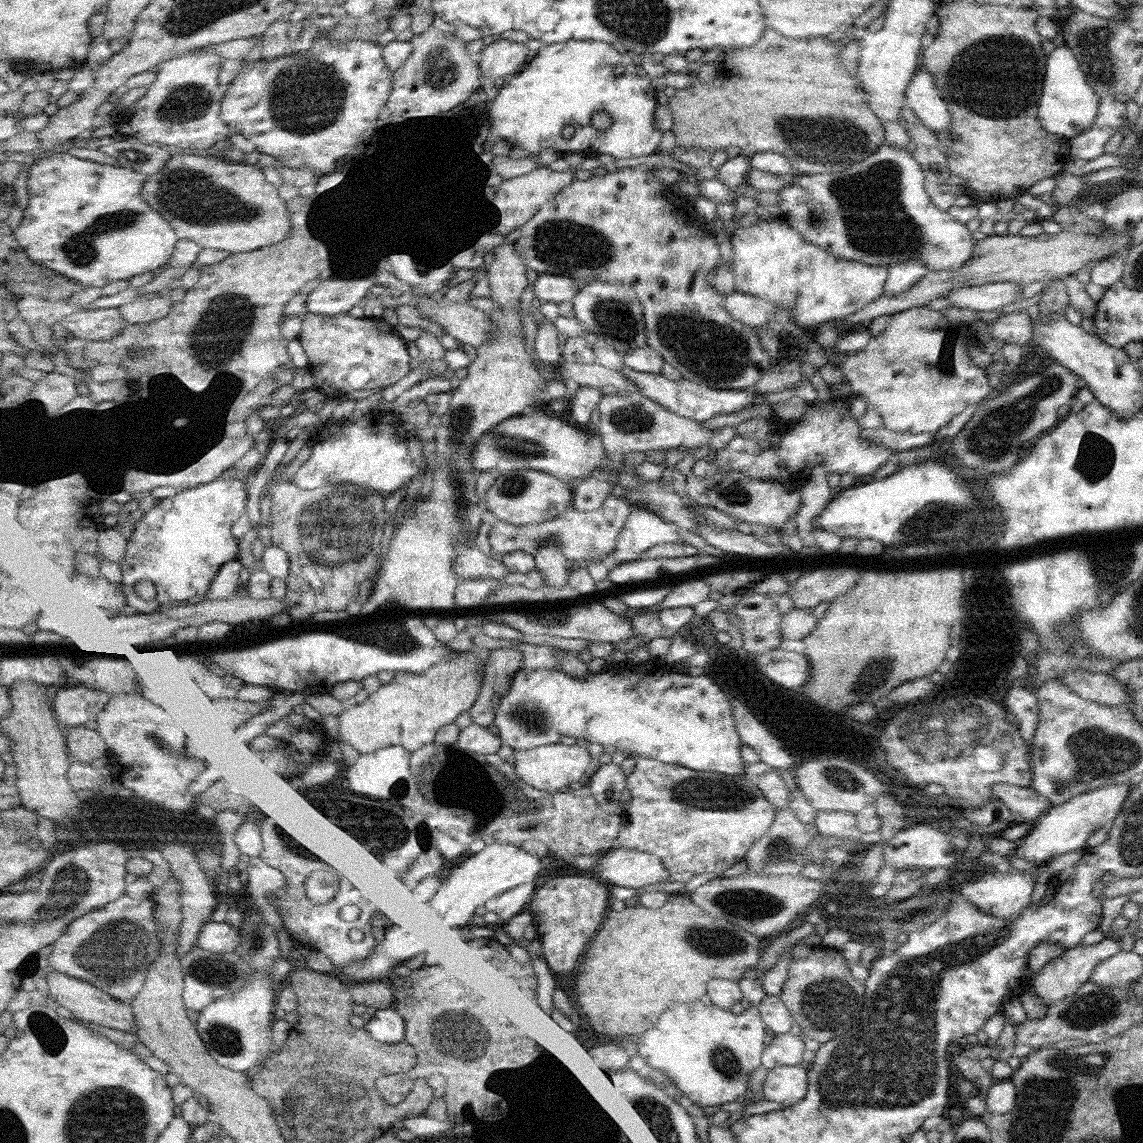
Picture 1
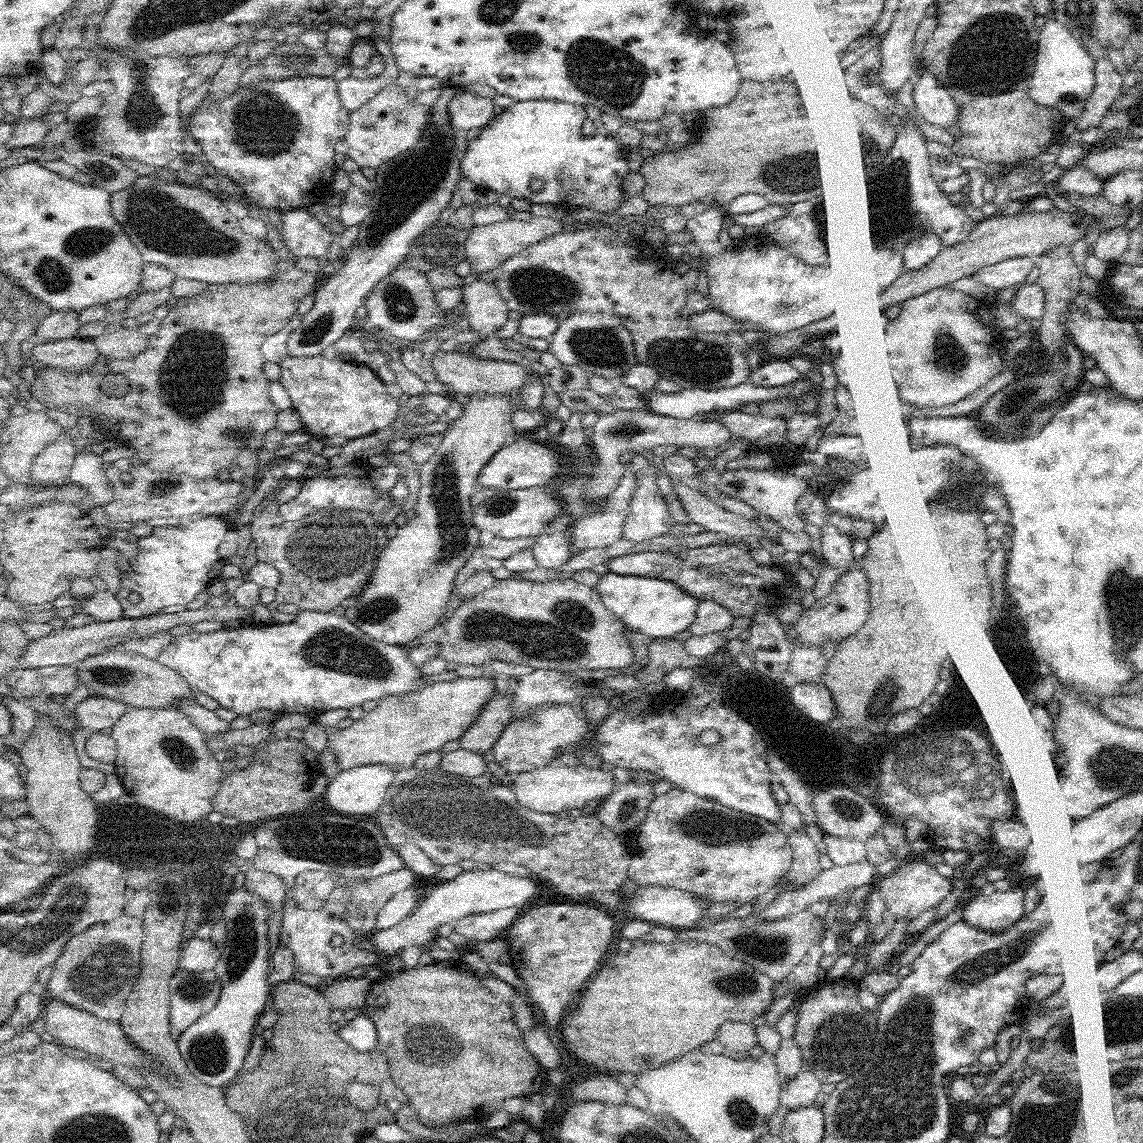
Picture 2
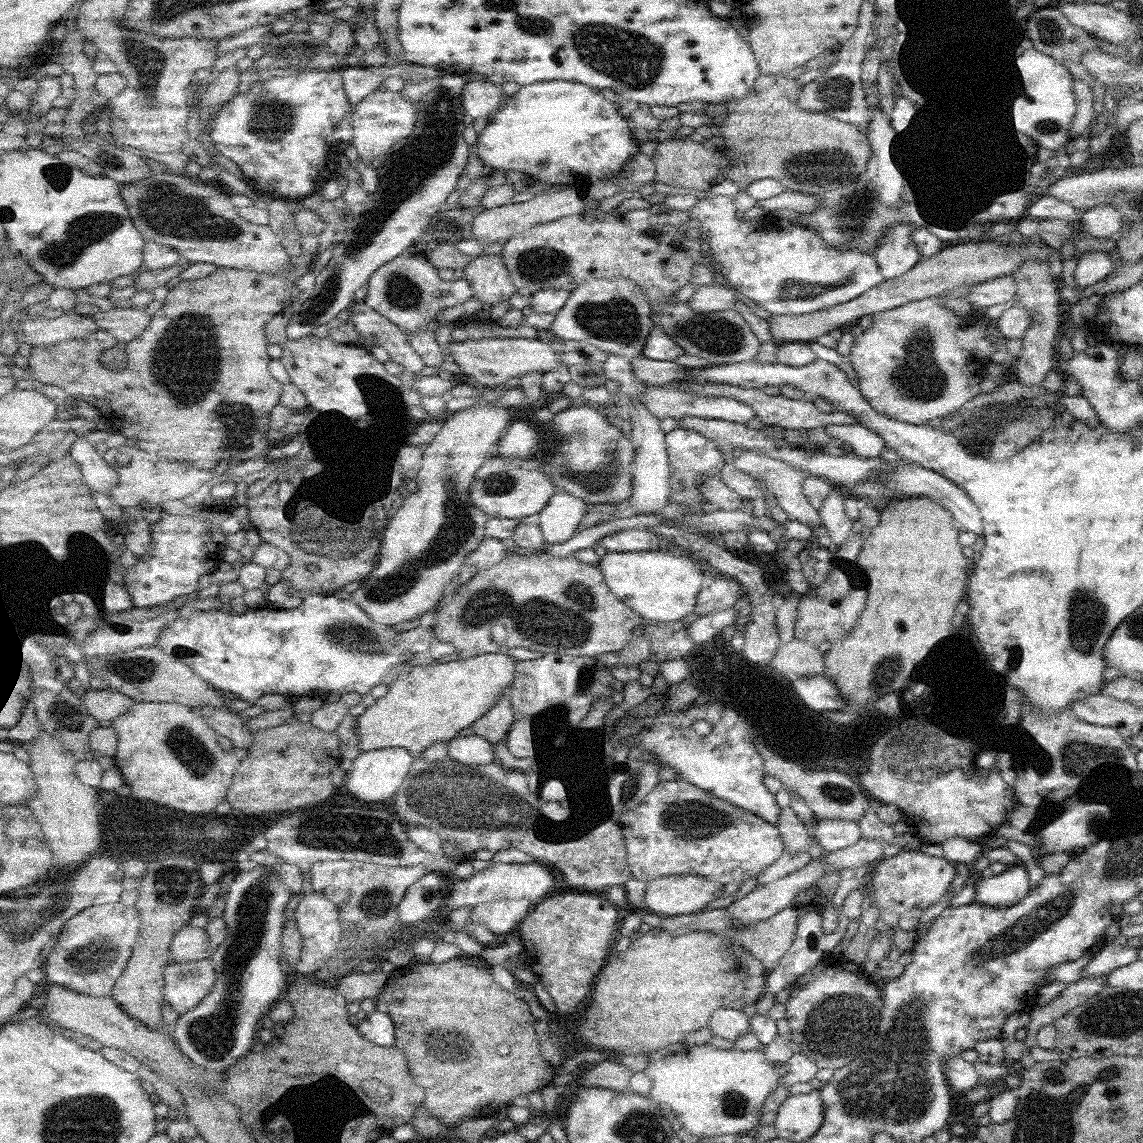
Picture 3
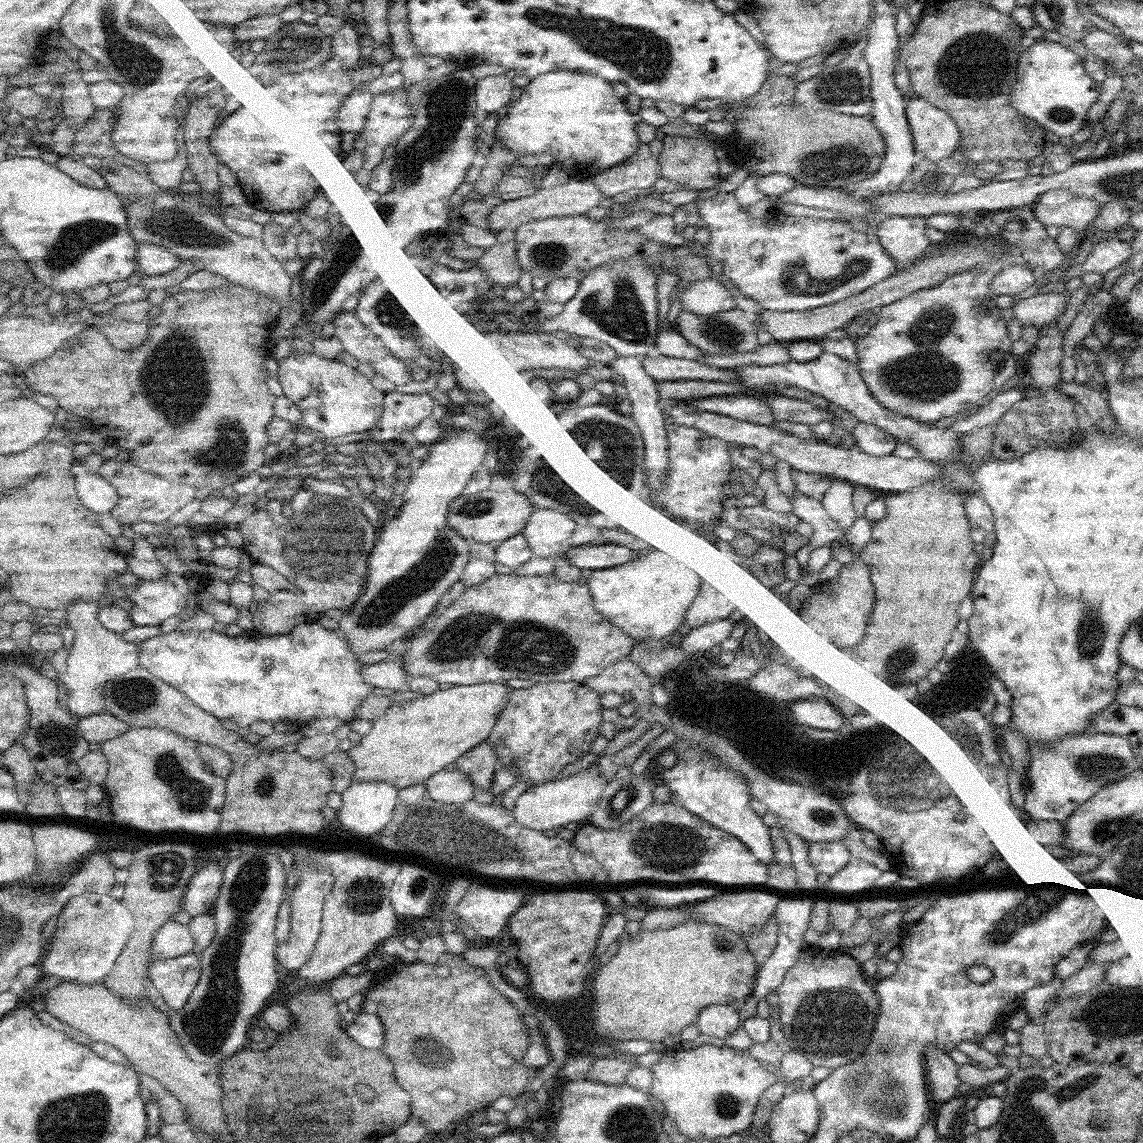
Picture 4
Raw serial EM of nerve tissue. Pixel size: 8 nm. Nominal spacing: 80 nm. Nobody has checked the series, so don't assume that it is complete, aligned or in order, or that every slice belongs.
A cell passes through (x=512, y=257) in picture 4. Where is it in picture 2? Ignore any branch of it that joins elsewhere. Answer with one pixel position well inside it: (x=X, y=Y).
(x=486, y=311)

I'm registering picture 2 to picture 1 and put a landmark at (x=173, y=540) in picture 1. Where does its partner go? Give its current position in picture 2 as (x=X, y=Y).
(x=161, y=559)

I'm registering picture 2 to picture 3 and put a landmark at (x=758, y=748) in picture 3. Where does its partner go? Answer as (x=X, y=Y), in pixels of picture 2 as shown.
(x=767, y=757)

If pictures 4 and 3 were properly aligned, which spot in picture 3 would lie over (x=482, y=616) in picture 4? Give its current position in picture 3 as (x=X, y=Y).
(x=498, y=589)

